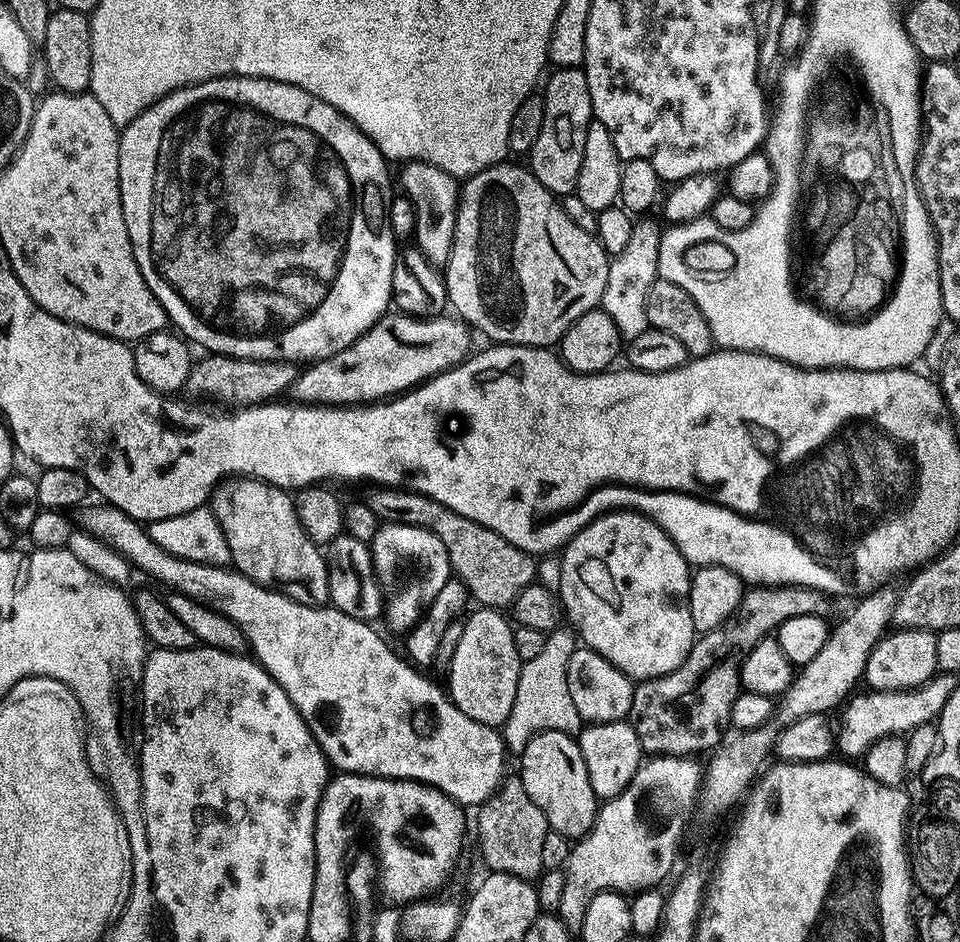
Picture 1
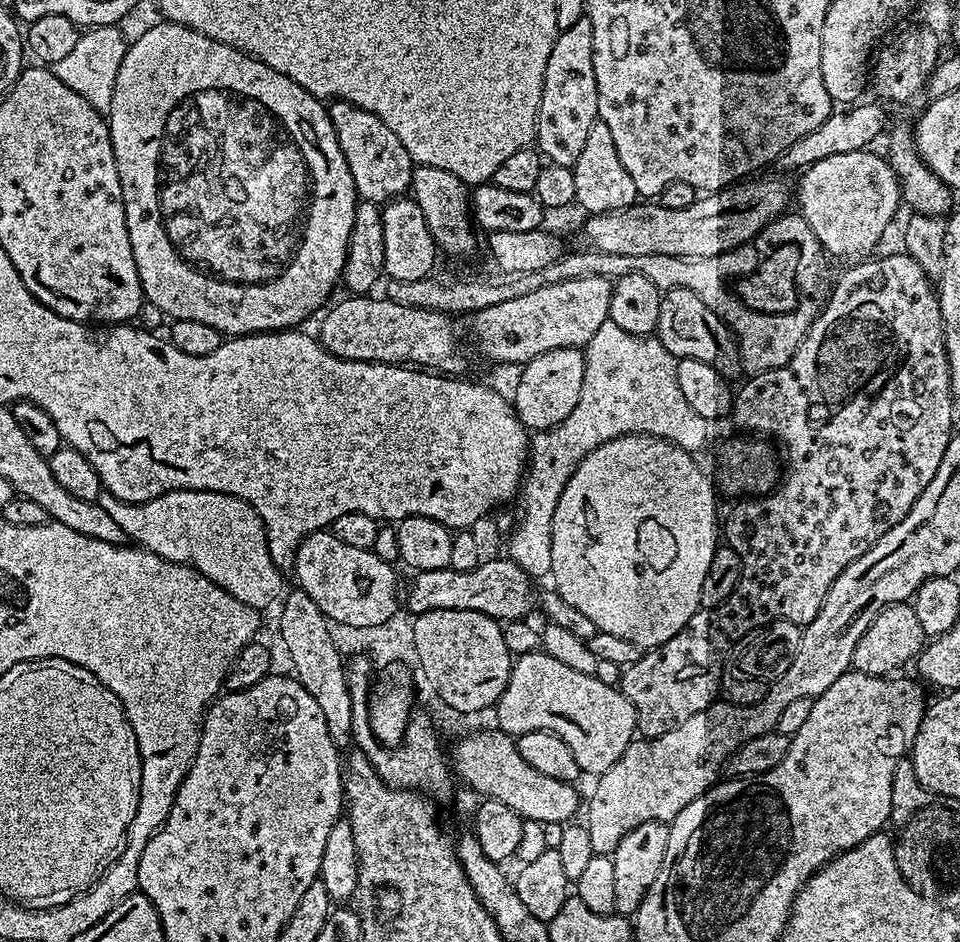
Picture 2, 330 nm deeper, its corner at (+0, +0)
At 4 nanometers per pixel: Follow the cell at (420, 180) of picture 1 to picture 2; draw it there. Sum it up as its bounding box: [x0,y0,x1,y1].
[327,99,414,206]

